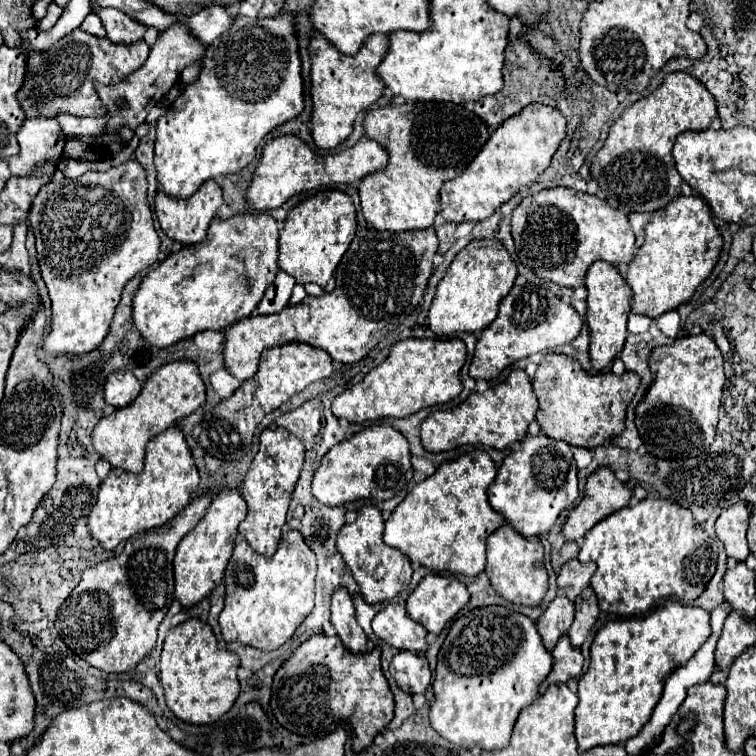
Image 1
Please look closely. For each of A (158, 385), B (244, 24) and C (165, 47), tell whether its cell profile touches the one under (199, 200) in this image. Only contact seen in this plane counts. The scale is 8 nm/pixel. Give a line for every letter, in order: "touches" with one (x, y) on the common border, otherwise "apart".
A: apart
B: touches (190, 195)
C: apart

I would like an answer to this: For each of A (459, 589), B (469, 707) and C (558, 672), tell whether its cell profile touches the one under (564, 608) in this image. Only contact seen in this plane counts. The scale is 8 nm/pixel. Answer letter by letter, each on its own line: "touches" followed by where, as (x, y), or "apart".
A: apart
B: touches (540, 637)
C: touches (557, 640)

